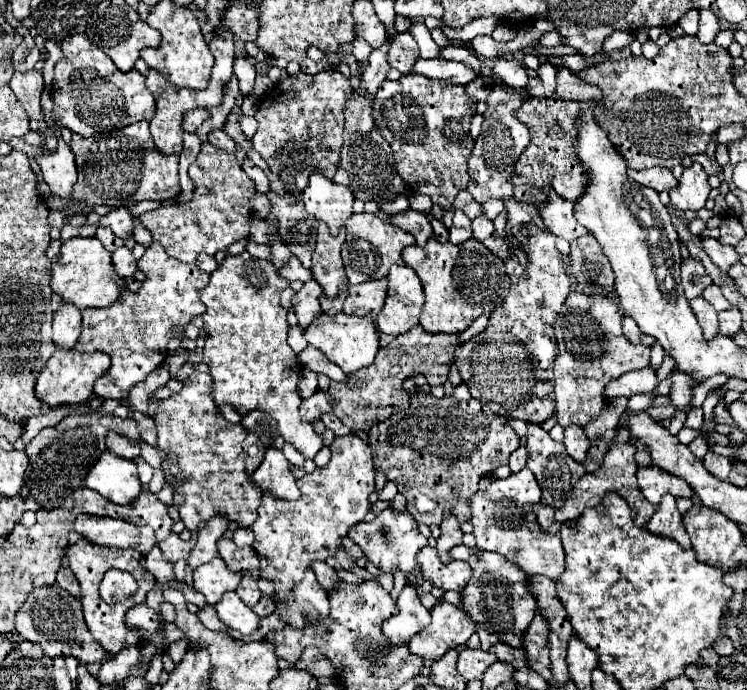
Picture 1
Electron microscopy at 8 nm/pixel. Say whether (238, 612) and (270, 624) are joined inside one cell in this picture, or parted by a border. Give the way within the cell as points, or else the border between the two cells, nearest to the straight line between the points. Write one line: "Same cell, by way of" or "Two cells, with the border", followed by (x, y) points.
Two cells, with the border (231, 630), (239, 631), (242, 635), (251, 635), (252, 633), (254, 633), (254, 631), (258, 630), (259, 620), (261, 618)

